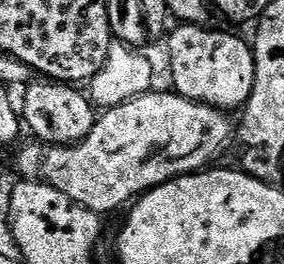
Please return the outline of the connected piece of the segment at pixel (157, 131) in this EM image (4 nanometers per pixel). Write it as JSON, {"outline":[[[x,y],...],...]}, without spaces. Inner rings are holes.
{"outline":[[[149,90],[146,94],[129,99],[127,103],[121,103],[119,107],[111,107],[103,110],[94,120],[92,133],[84,137],[84,141],[70,143],[67,147],[51,146],[50,151],[42,159],[43,148],[22,147],[18,151],[19,176],[34,181],[39,178],[38,170],[42,167],[41,178],[51,183],[60,193],[64,193],[72,201],[76,201],[84,209],[97,211],[99,216],[106,217],[109,211],[117,207],[125,208],[133,204],[135,200],[146,192],[159,187],[161,183],[167,183],[170,179],[179,179],[181,175],[193,175],[209,168],[210,163],[226,146],[231,146],[232,136],[236,127],[225,110],[210,107],[206,103],[193,103],[191,99],[185,99],[183,95],[168,92],[156,92]]]}

